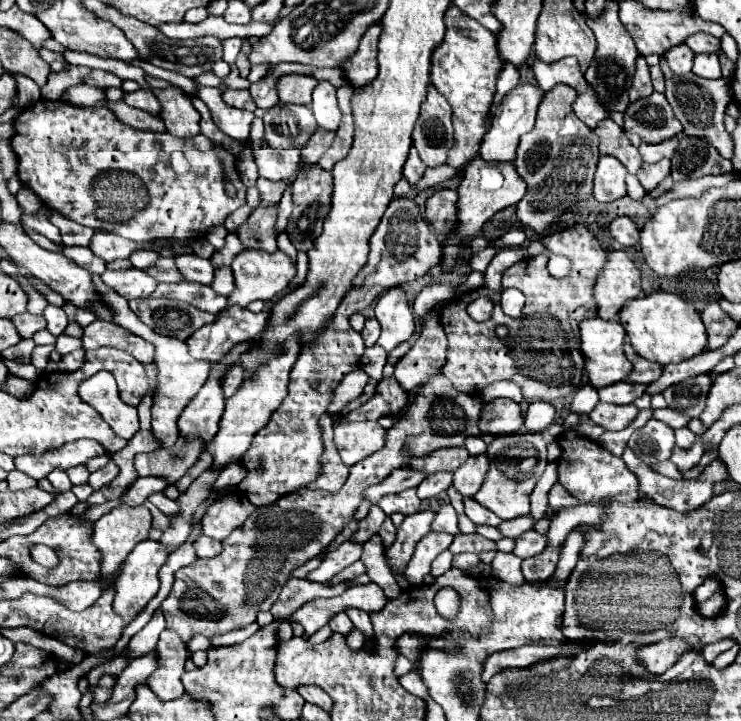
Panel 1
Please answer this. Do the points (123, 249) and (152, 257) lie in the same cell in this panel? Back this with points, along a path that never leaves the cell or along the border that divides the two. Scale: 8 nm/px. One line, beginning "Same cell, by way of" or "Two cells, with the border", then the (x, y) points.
Two cells, with the border (129, 259), (132, 255), (134, 255), (136, 251), (150, 250), (153, 248)

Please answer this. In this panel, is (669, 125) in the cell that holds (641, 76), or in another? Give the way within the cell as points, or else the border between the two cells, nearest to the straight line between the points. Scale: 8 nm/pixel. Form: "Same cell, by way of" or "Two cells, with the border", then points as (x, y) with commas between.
Two cells, with the border (630, 103), (636, 102), (641, 98), (649, 97), (651, 94), (653, 94), (654, 91)

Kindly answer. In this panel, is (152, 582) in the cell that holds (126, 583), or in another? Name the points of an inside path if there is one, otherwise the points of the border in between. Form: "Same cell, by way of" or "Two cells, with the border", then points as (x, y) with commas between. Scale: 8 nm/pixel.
Same cell, by way of (139, 589)

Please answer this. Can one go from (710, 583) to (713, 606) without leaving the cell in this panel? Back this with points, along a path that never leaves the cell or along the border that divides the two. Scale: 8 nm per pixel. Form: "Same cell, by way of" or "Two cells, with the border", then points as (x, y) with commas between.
Two cells, with the border (696, 603), (701, 603), (705, 602), (705, 600), (709, 600), (709, 598), (712, 598), (716, 594), (716, 591), (722, 589)

